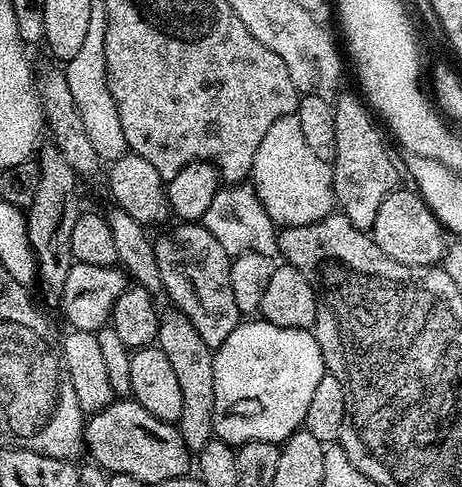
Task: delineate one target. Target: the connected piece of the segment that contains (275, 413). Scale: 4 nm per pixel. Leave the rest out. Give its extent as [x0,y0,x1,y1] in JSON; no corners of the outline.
[213,319,328,447]

